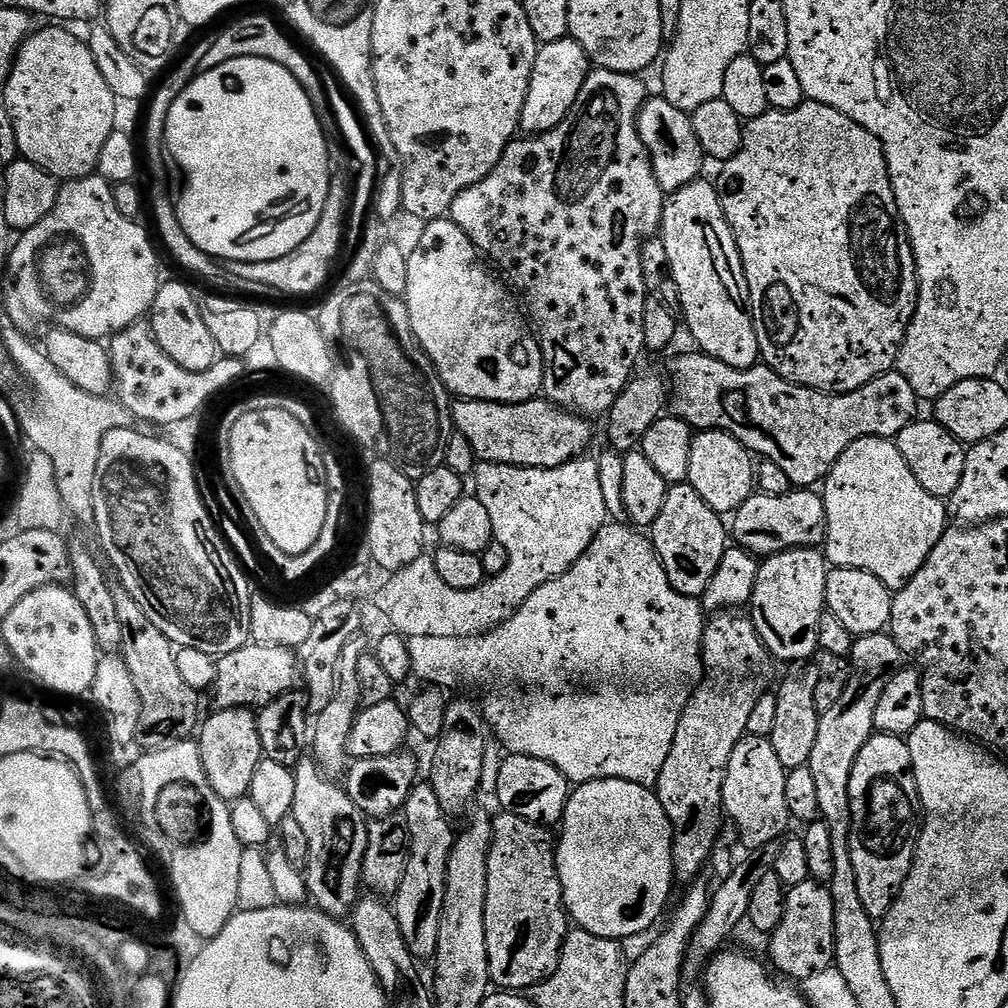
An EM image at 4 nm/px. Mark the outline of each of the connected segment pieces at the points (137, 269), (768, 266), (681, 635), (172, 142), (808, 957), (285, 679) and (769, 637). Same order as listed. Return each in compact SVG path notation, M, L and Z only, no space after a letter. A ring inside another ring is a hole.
M99 174L69 180L61 183L59 189L54 210L50 210L50 214L46 214L38 226L27 228L11 249L6 269L6 275L9 276L10 324L27 334L35 334L39 328L47 329L52 325L65 328L87 340L108 342L151 313L162 283L160 260L156 257L157 245L154 240L152 245L143 223L126 218L126 214L118 210L118 202L114 202L112 193L113 185Z
M813 100L799 104L794 110L789 112L777 112L769 110L763 112L758 118L747 121L744 124L744 137L742 138L742 146L740 153L734 158L730 158L723 165L724 168L724 188L720 192L720 205L726 214L728 224L732 227L732 233L736 239L736 245L740 251L742 258L742 266L744 267L744 277L748 283L748 302L754 322L754 330L758 334L758 346L760 347L760 360L767 364L769 368L773 368L778 375L789 380L791 384L797 384L803 388L819 388L821 390L835 389L837 393L853 392L862 386L866 386L872 380L877 380L880 376L893 371L896 368L896 359L900 356L900 347L904 341L906 330L910 326L910 322L916 313L916 298L920 294L920 284L916 281L916 259L912 253L912 244L908 240L908 231L904 229L904 221L900 218L900 211L896 205L894 198L894 190L892 189L892 180L888 177L888 163L884 157L884 147L878 138L874 138L874 134L870 134L870 130L866 130L862 126L858 126L858 122L854 122L850 118L846 118L846 114L842 114L838 110L834 110L825 104L819 104Z
M624 522L605 523L604 528L598 530L598 534L592 540L591 546L586 550L586 554L582 554L582 558L578 558L578 562L567 574L554 578L542 586L538 586L538 590L534 590L534 594L530 594L530 598L526 598L526 602L506 623L499 624L491 632L486 632L482 636L471 636L470 638L418 638L414 636L408 640L408 649L410 650L410 658L412 659L413 673L417 677L420 675L422 679L429 680L432 683L429 685L440 686L436 684L445 684L446 687L452 688L455 684L469 684L472 688L480 688L481 694L484 695L482 715L489 729L494 733L495 739L499 740L511 755L542 758L542 762L550 762L550 766L558 766L558 770L562 770L562 774L567 778L569 785L572 786L585 784L586 782L594 782L595 780L618 778L626 782L634 782L643 788L655 789L658 778L662 774L662 766L666 766L666 758L670 758L670 746L674 746L674 734L678 734L678 722L682 718L682 714L686 710L690 698L696 693L696 688L700 685L700 681L704 679L704 626L706 623L706 613L701 601L697 597L678 594L678 590L674 590L674 586L670 586L670 578L658 558L656 548L652 545L651 539L643 531L637 530L627 523L624 523L625 525L620 523Z
M247 56L246 58L234 58L234 62L222 62L222 66L214 66L214 70L197 74L182 91L182 94L179 94L178 98L174 100L174 104L170 106L169 116L166 118L164 142L169 157L174 164L176 160L181 174L184 175L184 189L181 190L180 196L178 192L178 199L175 201L176 217L182 230L186 230L190 242L194 242L194 246L198 246L198 250L202 250L206 255L220 262L232 260L233 265L270 262L290 254L295 248L302 246L302 242L306 242L306 238L310 238L314 226L318 226L318 220L324 213L326 198L330 194L330 186L334 179L332 164L328 161L330 145L324 137L324 131L318 122L318 114L314 110L306 90L302 90L302 86L294 78L294 74L290 74L290 70L278 66L278 62Z
M811 878L787 889L786 895L786 910L782 914L782 922L778 930L770 933L772 940L772 945L768 948L769 954L772 955L770 964L777 973L782 972L780 974L783 977L803 982L806 978L810 978L810 974L818 974L833 967L836 959L834 902L831 891L823 883Z
M250 642L230 654L219 657L218 678L214 695L216 695L217 709L222 708L250 708L259 710L265 704L274 702L274 698L284 696L297 687L298 677L302 669L298 663L298 656L291 648L282 646L262 646Z
M792 548L767 557L758 570L750 615L760 641L777 661L808 660L820 648L820 623L826 611L826 578L830 565L823 551Z

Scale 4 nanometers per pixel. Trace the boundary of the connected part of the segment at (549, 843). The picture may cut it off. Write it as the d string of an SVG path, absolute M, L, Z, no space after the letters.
M501 811L500 817L492 820L492 845L490 846L490 854L488 855L488 873L486 874L486 954L488 955L488 975L491 983L500 990L511 990L517 994L530 990L534 985L542 983L546 978L550 978L554 974L554 970L558 970L560 955L564 949L564 940L570 931L570 917L568 909L564 906L564 895L562 894L562 886L558 878L558 870L556 869L556 844L554 836L552 836L547 827L543 824L535 824L526 818L518 818L518 814L513 812Z

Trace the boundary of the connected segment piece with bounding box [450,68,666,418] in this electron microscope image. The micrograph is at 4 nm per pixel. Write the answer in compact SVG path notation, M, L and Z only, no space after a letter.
M605 68L589 71L587 78L584 79L582 90L578 94L578 102L574 102L570 114L566 114L564 121L554 130L524 138L528 140L523 140L523 138L513 140L504 151L504 157L498 162L498 166L494 166L494 170L490 170L490 174L486 174L482 182L462 190L462 194L454 198L450 213L451 220L464 231L466 238L470 238L470 242L474 242L476 251L487 257L507 277L511 287L517 293L520 291L524 295L523 307L534 325L534 332L540 341L540 349L544 355L543 395L553 404L557 404L559 408L565 408L567 412L574 412L585 418L603 417L611 410L618 394L622 394L628 381L633 379L640 355L646 352L642 334L642 314L650 293L648 287L644 285L642 249L645 240L655 237L661 231L664 223L666 193L662 190L662 186L658 186L658 178L654 174L648 152L644 149L644 143L640 137L638 123L640 109L644 107L645 100L650 96L647 86L640 80L643 79L639 75L630 72L611 72Z

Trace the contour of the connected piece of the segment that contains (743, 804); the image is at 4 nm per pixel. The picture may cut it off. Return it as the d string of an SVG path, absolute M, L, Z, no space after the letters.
M743 736L738 746L734 746L734 754L730 756L730 766L726 770L722 798L727 819L736 823L745 849L767 848L775 845L785 835L783 832L787 830L788 824L790 825L786 806L788 773L789 769L782 766L769 737Z

